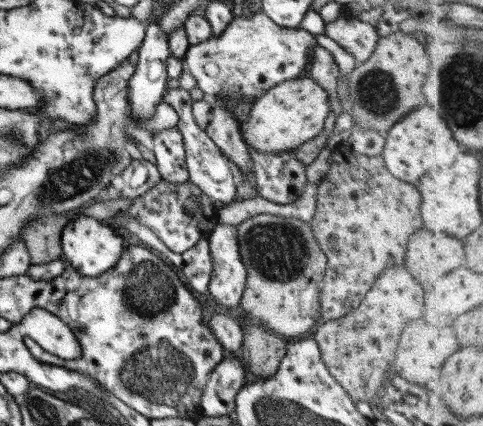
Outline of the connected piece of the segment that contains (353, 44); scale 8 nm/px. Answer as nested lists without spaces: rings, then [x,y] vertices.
[[[341,16],[324,23],[324,35],[350,53],[357,64],[367,61],[378,39],[375,27],[357,19],[344,19]]]

